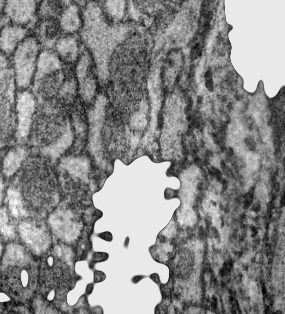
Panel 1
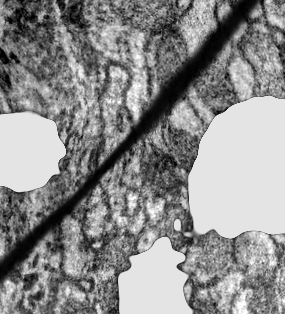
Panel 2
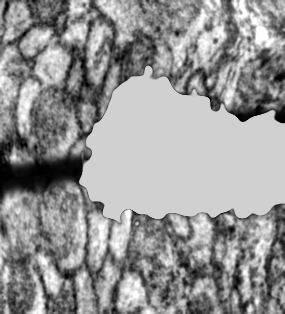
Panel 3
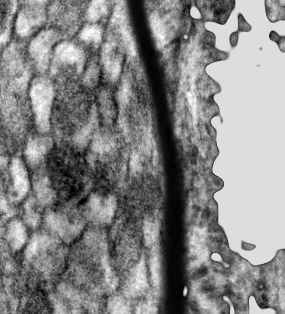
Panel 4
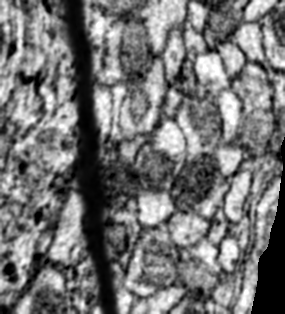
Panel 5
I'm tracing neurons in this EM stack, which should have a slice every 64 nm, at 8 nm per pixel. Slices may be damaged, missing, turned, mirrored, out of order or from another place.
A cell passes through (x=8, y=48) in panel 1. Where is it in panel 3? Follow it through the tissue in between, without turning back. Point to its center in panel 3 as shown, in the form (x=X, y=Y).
(x=17, y=18)

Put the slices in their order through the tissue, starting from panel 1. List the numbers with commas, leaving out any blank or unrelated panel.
1, 4, 2, 5, 3

